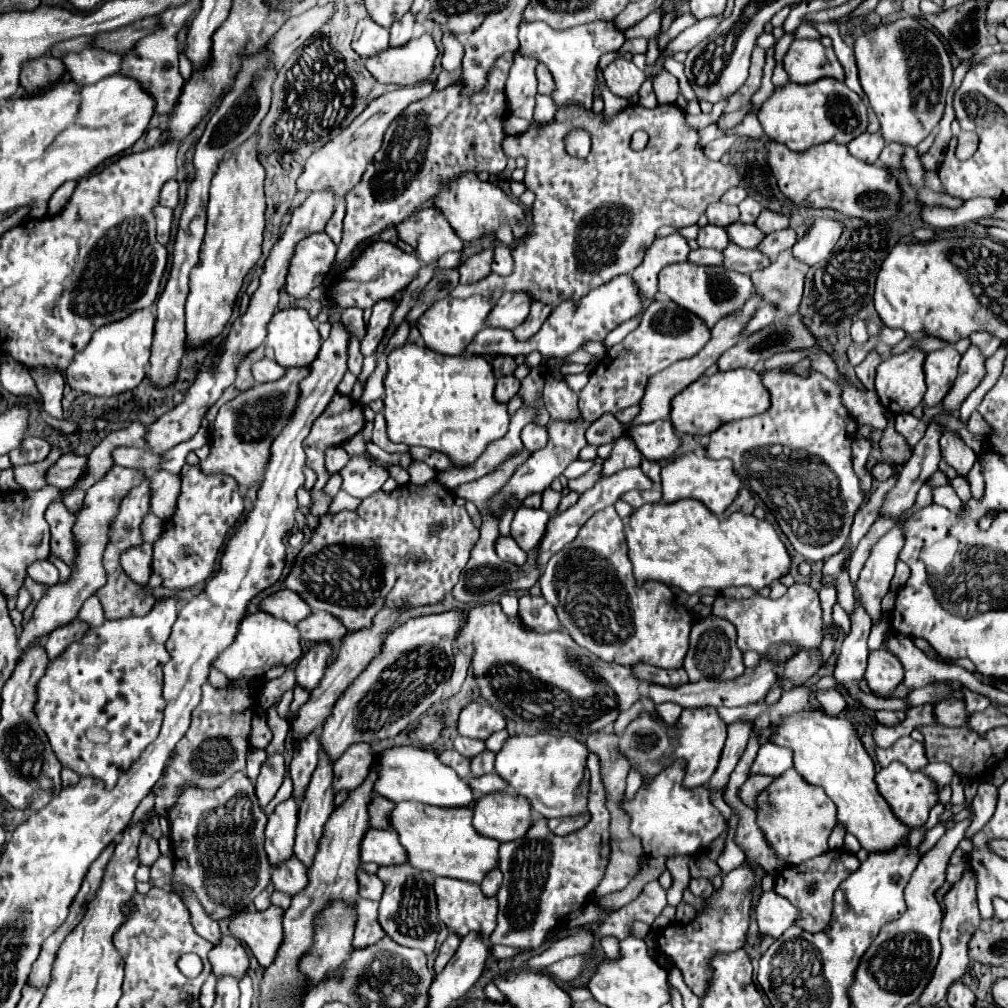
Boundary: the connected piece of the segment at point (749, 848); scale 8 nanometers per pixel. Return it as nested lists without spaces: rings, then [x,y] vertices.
[[[753,728],[753,730],[751,730],[751,736],[749,736],[749,742],[747,742],[747,750],[745,750],[745,754],[741,756],[737,768],[733,770],[733,774],[731,774],[731,778],[729,778],[727,792],[723,794],[723,800],[731,806],[731,810],[737,812],[737,818],[739,818],[739,820],[737,820],[737,828],[735,828],[733,840],[735,840],[735,844],[745,852],[745,858],[747,858],[753,866],[763,868],[767,874],[777,874],[777,870],[779,870],[783,864],[777,860],[777,856],[773,854],[773,850],[769,850],[769,844],[765,842],[765,836],[763,836],[763,832],[759,830],[759,826],[757,826],[757,822],[755,822],[755,810],[751,810],[749,806],[745,806],[745,804],[741,802],[741,798],[739,798],[739,788],[741,788],[743,782],[749,778],[751,764],[755,762],[757,750],[759,750],[759,732],[757,732],[757,728]]]

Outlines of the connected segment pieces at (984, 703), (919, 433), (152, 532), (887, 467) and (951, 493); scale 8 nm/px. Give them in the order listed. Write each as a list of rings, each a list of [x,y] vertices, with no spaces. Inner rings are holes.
[[[963,688],[961,692],[963,692],[963,696],[965,696],[965,704],[967,704],[967,710],[969,710],[971,714],[973,714],[973,712],[981,712],[981,710],[985,710],[985,708],[991,704],[991,700],[989,700],[987,696],[977,694],[977,692],[969,690],[969,688]]]
[[[901,414],[895,418],[895,430],[901,436],[905,436],[909,446],[915,446],[923,438],[925,428],[927,428],[927,422],[921,418],[915,418],[913,414]]]
[[[147,514],[145,520],[143,520],[141,530],[143,530],[143,540],[153,544],[155,540],[159,540],[159,536],[163,532],[163,522],[155,514]]]
[[[881,462],[881,464],[877,464],[877,466],[873,466],[873,468],[871,468],[873,478],[877,478],[879,482],[889,480],[889,478],[893,476],[893,472],[895,472],[895,468],[893,468],[891,464],[885,464],[885,462]]]
[[[949,484],[933,488],[933,502],[939,506],[945,506],[947,510],[953,510],[953,512],[959,512],[963,506],[963,502],[957,498],[955,490]]]

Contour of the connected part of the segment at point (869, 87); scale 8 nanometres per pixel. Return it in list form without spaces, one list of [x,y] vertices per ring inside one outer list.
[[[913,16],[879,24],[855,40],[859,82],[871,110],[881,122],[885,140],[917,146],[935,126],[935,112],[943,112],[945,92],[953,80],[949,52],[941,38]]]

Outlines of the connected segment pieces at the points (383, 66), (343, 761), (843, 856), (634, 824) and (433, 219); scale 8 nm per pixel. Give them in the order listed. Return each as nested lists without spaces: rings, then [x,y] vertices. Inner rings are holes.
[[[423,34],[419,38],[409,40],[403,46],[389,46],[389,50],[381,50],[379,54],[371,56],[365,60],[365,68],[371,72],[371,76],[381,82],[381,84],[397,84],[397,86],[411,86],[411,84],[419,84],[425,82],[431,76],[433,64],[439,58],[437,46],[433,42],[433,38],[429,34]]]
[[[353,744],[345,754],[333,764],[333,790],[355,790],[367,778],[373,766],[373,752],[369,744]]]
[[[831,850],[825,852],[813,860],[807,860],[797,866],[785,866],[777,878],[773,890],[787,898],[801,914],[801,918],[795,922],[795,926],[801,926],[807,932],[821,932],[829,920],[831,920],[831,910],[833,910],[833,892],[837,886],[859,868],[859,860],[855,854],[847,850]]]
[[[681,760],[673,762],[667,770],[663,770],[649,788],[639,788],[635,800],[625,802],[623,808],[631,816],[631,832],[641,838],[643,852],[647,856],[677,856],[687,854],[695,856],[703,852],[713,838],[717,838],[725,830],[725,818],[721,812],[709,802],[709,792],[705,786],[687,790],[683,788],[683,768]]]
[[[431,206],[411,214],[395,228],[399,240],[415,250],[421,264],[431,264],[445,252],[461,252],[459,246],[463,246],[457,234],[453,234],[449,222],[445,222],[445,216]]]

